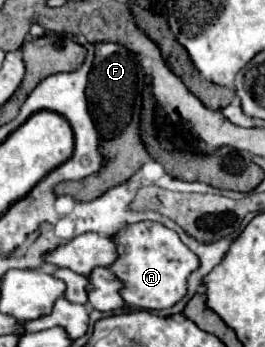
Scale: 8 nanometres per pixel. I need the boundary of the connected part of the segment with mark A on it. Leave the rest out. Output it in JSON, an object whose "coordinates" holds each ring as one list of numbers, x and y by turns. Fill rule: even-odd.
{"coordinates":[[143,221,129,225,115,237,119,259,111,265,111,271,125,283,123,299,129,307,137,309,169,309,187,295,187,279,199,267,197,255,181,243,173,229,161,223]]}

